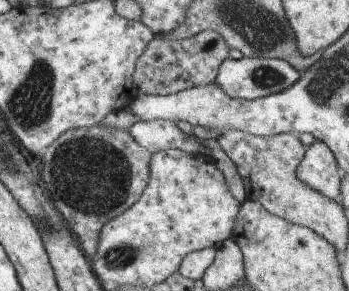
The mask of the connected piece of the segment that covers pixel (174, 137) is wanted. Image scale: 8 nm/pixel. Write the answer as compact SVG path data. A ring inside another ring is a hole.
M165 119L138 121L130 128L130 132L141 146L153 152L181 149L189 154L211 156L211 152L195 138L177 128L174 122Z

